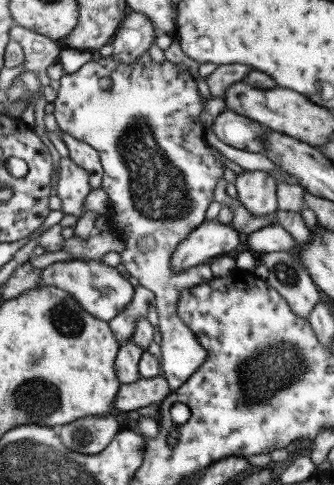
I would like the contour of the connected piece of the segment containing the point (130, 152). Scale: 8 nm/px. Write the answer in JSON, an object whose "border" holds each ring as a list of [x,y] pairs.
{"border":[[[112,54],[85,64],[77,72],[65,73],[54,102],[54,114],[60,128],[80,141],[90,143],[101,152],[106,170],[103,189],[113,202],[110,215],[116,223],[116,232],[127,244],[126,251],[122,254],[122,263],[141,285],[152,289],[156,295],[163,370],[174,392],[186,385],[210,356],[208,349],[200,343],[199,336],[180,315],[180,296],[186,289],[210,282],[215,278],[215,273],[210,264],[204,263],[189,267],[184,272],[176,272],[172,259],[179,245],[206,223],[208,209],[217,200],[218,185],[228,168],[220,159],[223,154],[206,139],[207,127],[202,118],[208,100],[200,95],[192,72],[178,71],[178,68],[178,65],[170,61],[163,65],[144,65],[140,61],[126,66]]]}

